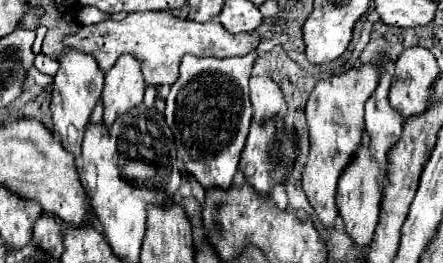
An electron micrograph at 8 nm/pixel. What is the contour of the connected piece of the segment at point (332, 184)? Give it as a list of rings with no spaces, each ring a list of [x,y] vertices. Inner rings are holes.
[[[367,62],[367,64],[361,64],[359,68],[351,68],[343,74],[337,74],[319,82],[309,94],[305,116],[309,124],[311,150],[303,170],[303,190],[311,206],[315,208],[315,214],[325,226],[333,226],[337,218],[337,206],[335,206],[337,180],[345,170],[345,166],[357,154],[357,148],[361,144],[363,130],[365,130],[363,106],[369,100],[369,96],[375,92],[377,84],[379,84],[379,68]]]

